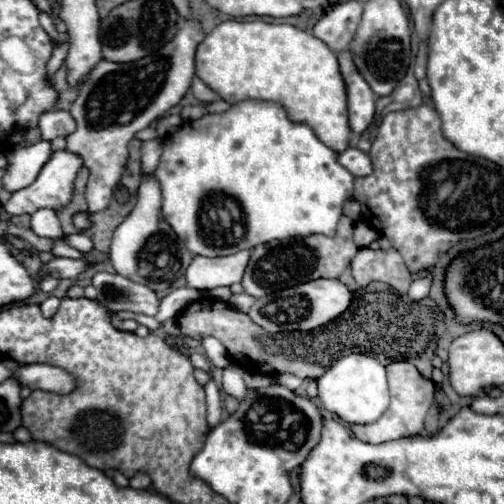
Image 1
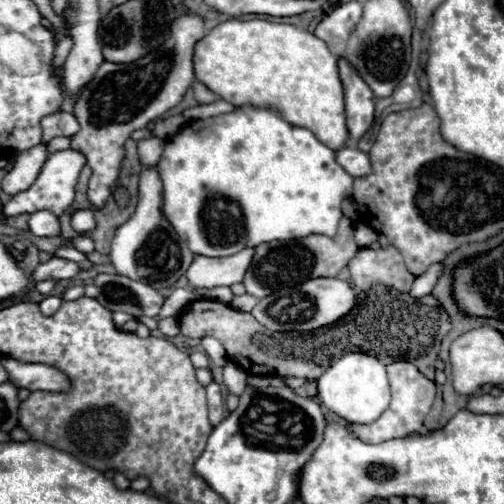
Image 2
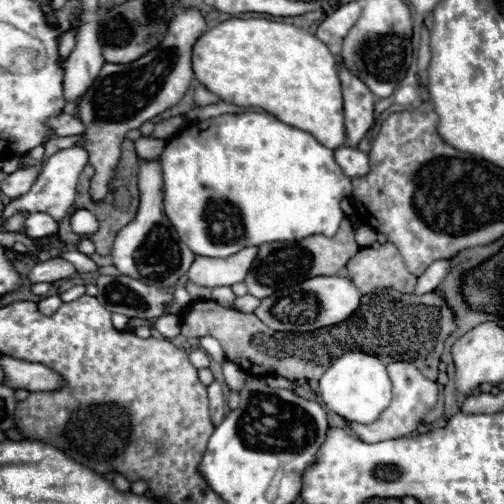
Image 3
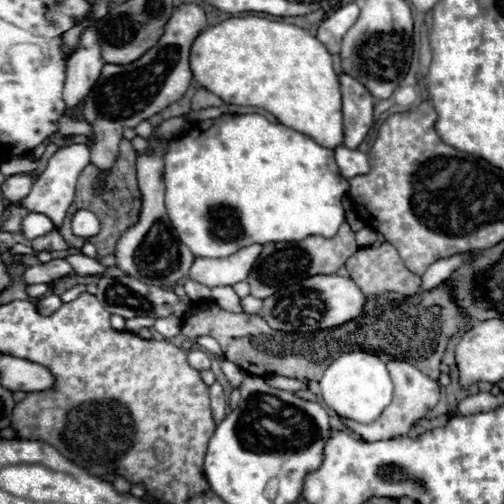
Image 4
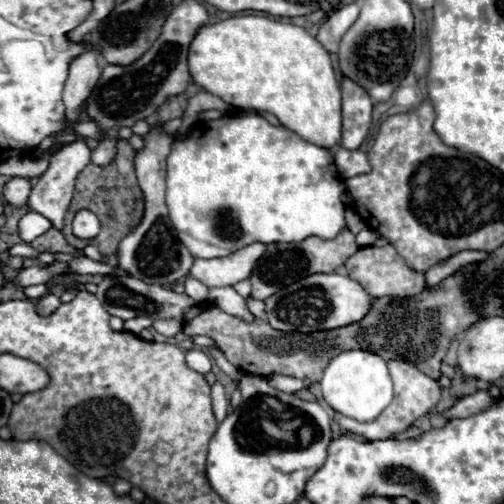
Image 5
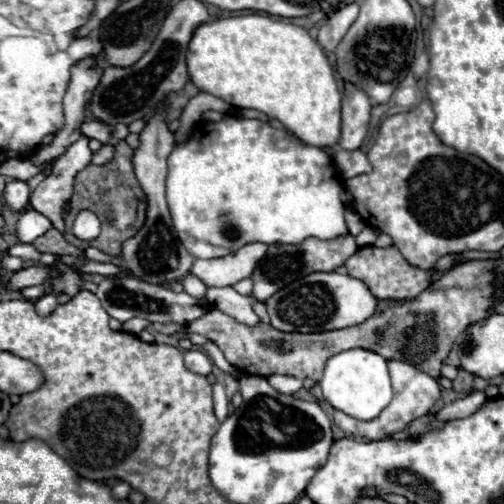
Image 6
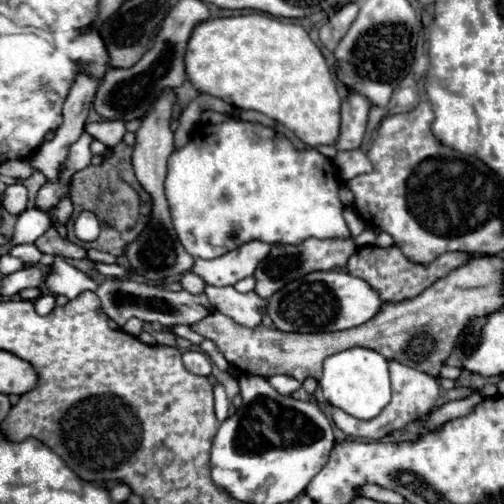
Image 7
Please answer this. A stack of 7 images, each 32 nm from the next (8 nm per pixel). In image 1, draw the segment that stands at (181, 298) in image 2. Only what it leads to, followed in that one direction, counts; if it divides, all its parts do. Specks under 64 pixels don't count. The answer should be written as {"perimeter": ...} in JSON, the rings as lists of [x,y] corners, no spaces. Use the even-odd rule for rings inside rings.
{"perimeter":[[[183,287],[172,290],[170,294],[166,294],[160,302],[160,310],[154,316],[158,322],[164,322],[168,318],[176,318],[186,306],[190,306],[192,302],[196,302],[198,298],[202,298],[200,292],[196,292],[194,288]]]}

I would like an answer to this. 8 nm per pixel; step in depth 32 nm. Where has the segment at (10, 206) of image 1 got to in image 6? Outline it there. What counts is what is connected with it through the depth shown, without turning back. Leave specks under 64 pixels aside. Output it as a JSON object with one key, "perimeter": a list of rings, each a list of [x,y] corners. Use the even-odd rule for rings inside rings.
{"perimeter":[[[80,136],[80,140],[74,142],[60,160],[56,160],[52,174],[38,184],[38,188],[30,198],[32,208],[48,216],[54,228],[62,234],[64,234],[62,208],[72,196],[74,176],[90,164],[88,142],[90,142],[88,136]]]}

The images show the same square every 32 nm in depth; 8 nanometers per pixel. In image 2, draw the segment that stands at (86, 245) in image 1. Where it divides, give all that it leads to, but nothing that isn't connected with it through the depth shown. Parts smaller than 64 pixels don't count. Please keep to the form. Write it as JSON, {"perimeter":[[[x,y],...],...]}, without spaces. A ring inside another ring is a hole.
{"perimeter":[[[76,236],[76,238],[72,240],[72,246],[74,246],[76,250],[84,252],[84,254],[94,252],[94,242],[92,242],[88,236]]]}

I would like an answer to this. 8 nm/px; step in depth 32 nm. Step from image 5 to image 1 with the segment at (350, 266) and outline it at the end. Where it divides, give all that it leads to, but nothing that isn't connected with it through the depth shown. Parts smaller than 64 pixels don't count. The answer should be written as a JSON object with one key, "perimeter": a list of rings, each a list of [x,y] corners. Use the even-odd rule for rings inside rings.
{"perimeter":[[[360,248],[354,260],[350,262],[350,272],[360,288],[366,288],[370,282],[384,282],[396,288],[398,292],[406,294],[412,284],[412,276],[396,248]]]}

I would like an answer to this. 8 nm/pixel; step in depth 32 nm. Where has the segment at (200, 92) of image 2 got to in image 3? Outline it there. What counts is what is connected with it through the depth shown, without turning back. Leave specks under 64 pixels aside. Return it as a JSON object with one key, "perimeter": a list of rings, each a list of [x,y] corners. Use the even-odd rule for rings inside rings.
{"perimeter":[[[202,84],[196,86],[196,92],[194,92],[194,104],[196,106],[210,106],[210,104],[218,104],[220,98],[212,92],[208,92]]]}

